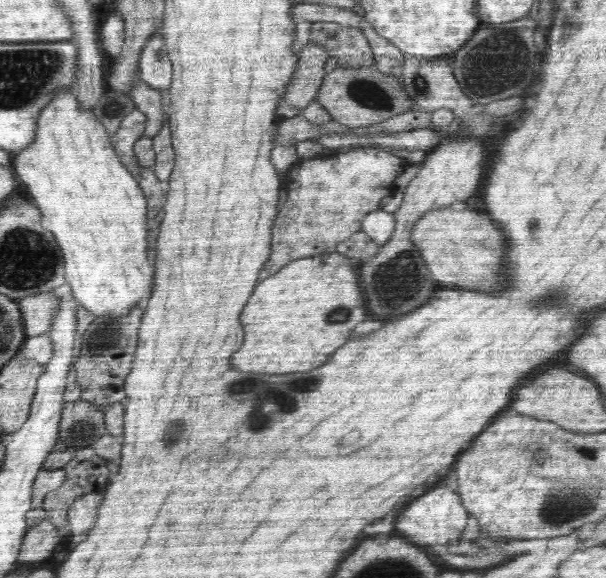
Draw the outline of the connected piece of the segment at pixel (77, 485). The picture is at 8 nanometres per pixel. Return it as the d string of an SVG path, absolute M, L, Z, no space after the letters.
M92 446L79 448L63 468L66 481L46 494L42 509L46 511L47 520L62 529L69 525L67 511L75 499L90 492L104 491L112 473L106 468L107 460L102 459Z

